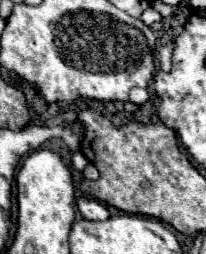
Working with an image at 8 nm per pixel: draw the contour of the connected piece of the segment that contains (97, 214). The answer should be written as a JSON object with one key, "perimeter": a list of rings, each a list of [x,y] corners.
{"perimeter":[[[81,196],[77,200],[77,210],[81,212],[81,216],[85,220],[107,220],[111,214],[109,214],[109,208],[95,200],[95,198],[87,198],[87,196]]]}

